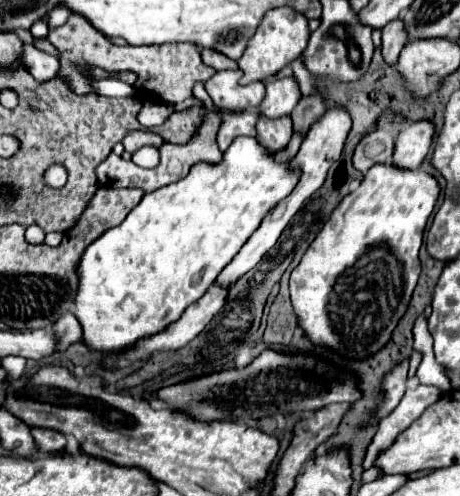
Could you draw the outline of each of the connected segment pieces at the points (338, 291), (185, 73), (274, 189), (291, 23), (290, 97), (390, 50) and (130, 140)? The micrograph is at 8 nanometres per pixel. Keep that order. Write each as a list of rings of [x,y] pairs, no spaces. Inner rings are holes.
[[[377,164],[367,172],[359,188],[341,200],[289,278],[289,296],[297,326],[315,346],[323,346],[345,360],[367,360],[389,342],[417,286],[421,270],[419,248],[437,196],[439,186],[431,174]]]
[[[69,16],[69,20],[49,32],[47,38],[59,52],[59,72],[57,76],[63,76],[67,86],[75,94],[91,94],[95,88],[91,86],[91,68],[101,68],[109,74],[117,72],[135,72],[137,80],[132,85],[134,89],[145,90],[147,94],[156,94],[161,101],[176,105],[179,101],[184,101],[193,96],[193,86],[197,82],[209,80],[215,70],[205,66],[201,62],[197,46],[189,44],[159,44],[159,46],[115,46],[109,38],[93,30],[89,22],[85,22],[81,16]]]
[[[239,136],[223,154],[221,166],[205,166],[201,162],[201,166],[193,166],[191,174],[181,178],[181,182],[145,194],[119,226],[109,228],[85,248],[77,264],[79,284],[73,300],[77,310],[73,314],[83,328],[81,340],[89,350],[101,354],[125,352],[141,338],[163,332],[189,304],[205,294],[219,272],[257,230],[269,208],[289,196],[297,184],[299,174],[287,168],[289,162],[275,164],[273,156],[275,154],[259,146],[255,138]]]
[[[277,8],[271,10],[269,16],[265,16],[265,22],[261,22],[261,30],[253,36],[253,42],[249,42],[245,54],[239,58],[239,70],[243,72],[241,84],[251,84],[251,82],[263,82],[269,76],[275,76],[281,68],[289,66],[293,60],[301,56],[309,40],[309,28],[307,28],[307,18],[303,14],[297,14],[293,8]]]
[[[281,78],[265,84],[265,98],[259,104],[259,114],[275,120],[281,116],[289,116],[293,106],[301,100],[299,84],[293,78]]]
[[[401,20],[391,22],[389,26],[385,26],[381,54],[383,54],[383,60],[389,66],[397,64],[397,58],[399,58],[399,52],[401,52],[403,46],[405,46],[405,30],[401,30]]]
[[[133,132],[133,134],[127,134],[125,142],[123,142],[125,150],[131,152],[131,154],[137,152],[139,148],[143,148],[143,146],[161,146],[161,144],[163,144],[161,138],[153,132]]]

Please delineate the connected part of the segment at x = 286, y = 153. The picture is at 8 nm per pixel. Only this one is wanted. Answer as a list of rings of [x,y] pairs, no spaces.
[[[295,134],[295,136],[292,136],[287,147],[276,154],[276,161],[278,163],[282,163],[293,159],[297,154],[302,141],[303,138],[301,138],[301,136],[297,136],[297,134]]]

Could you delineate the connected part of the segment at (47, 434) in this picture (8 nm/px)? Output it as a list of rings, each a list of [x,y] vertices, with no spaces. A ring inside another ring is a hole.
[[[33,428],[31,434],[33,434],[33,438],[35,438],[41,454],[49,456],[49,454],[61,454],[61,452],[65,452],[67,438],[61,432],[45,430],[45,428]]]

